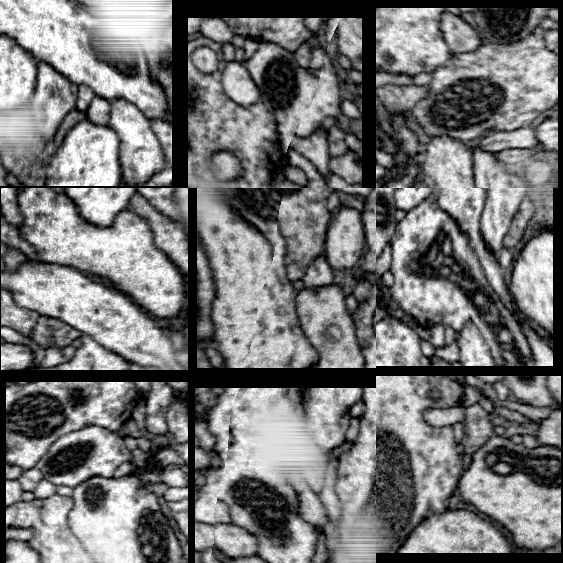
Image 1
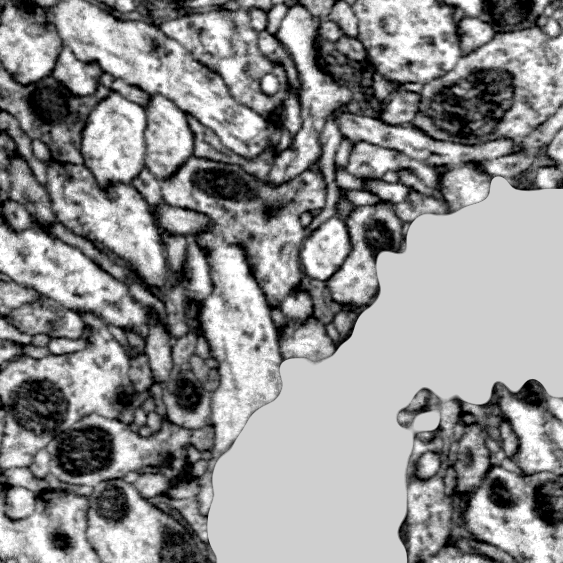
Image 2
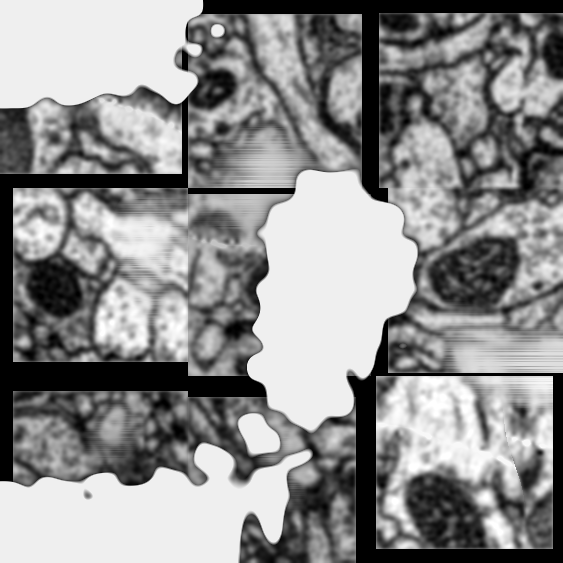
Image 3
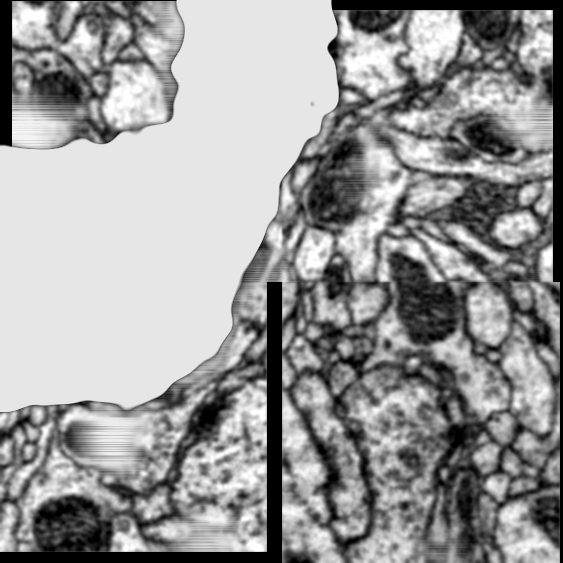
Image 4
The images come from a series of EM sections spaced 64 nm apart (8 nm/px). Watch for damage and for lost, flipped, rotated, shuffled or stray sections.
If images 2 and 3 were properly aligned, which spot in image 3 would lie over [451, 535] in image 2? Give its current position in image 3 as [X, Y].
[75, 133]

